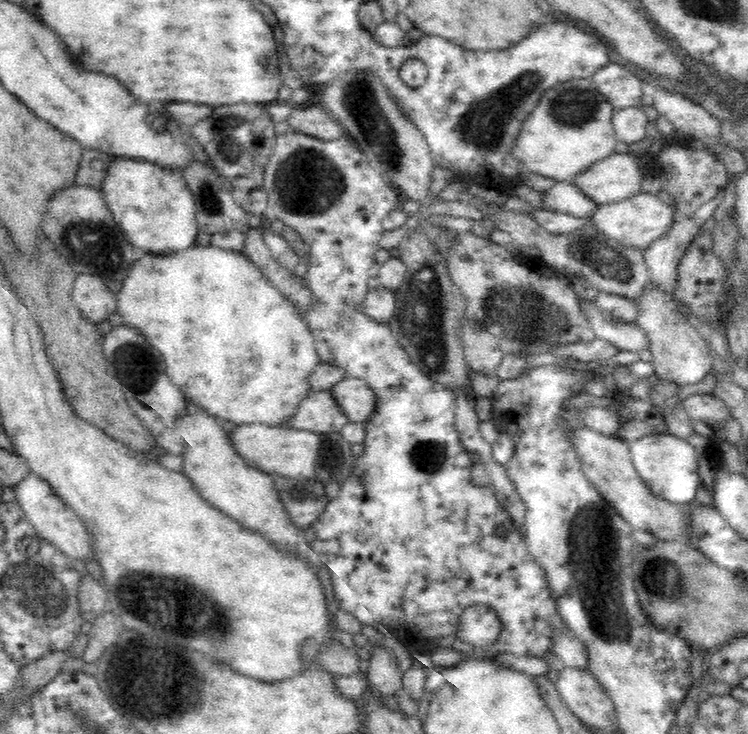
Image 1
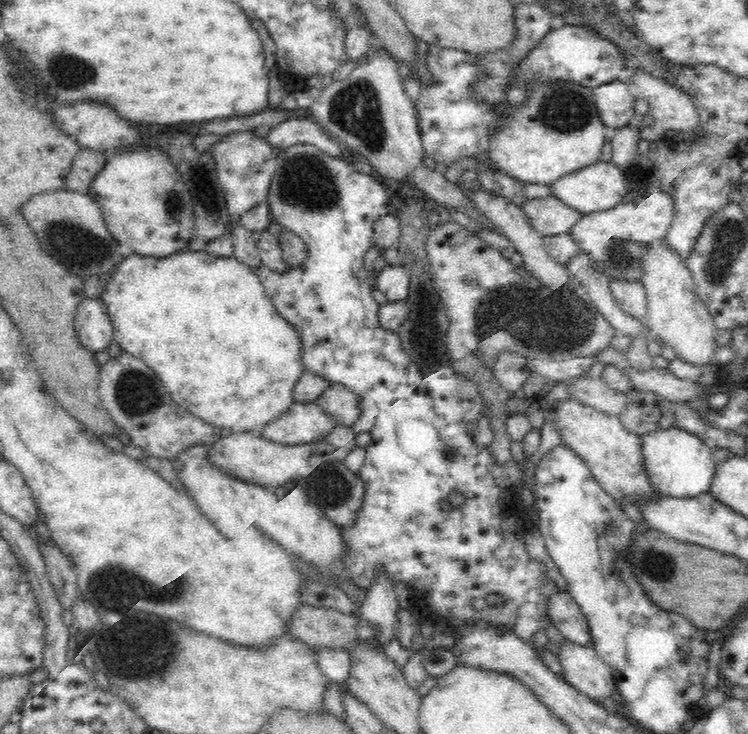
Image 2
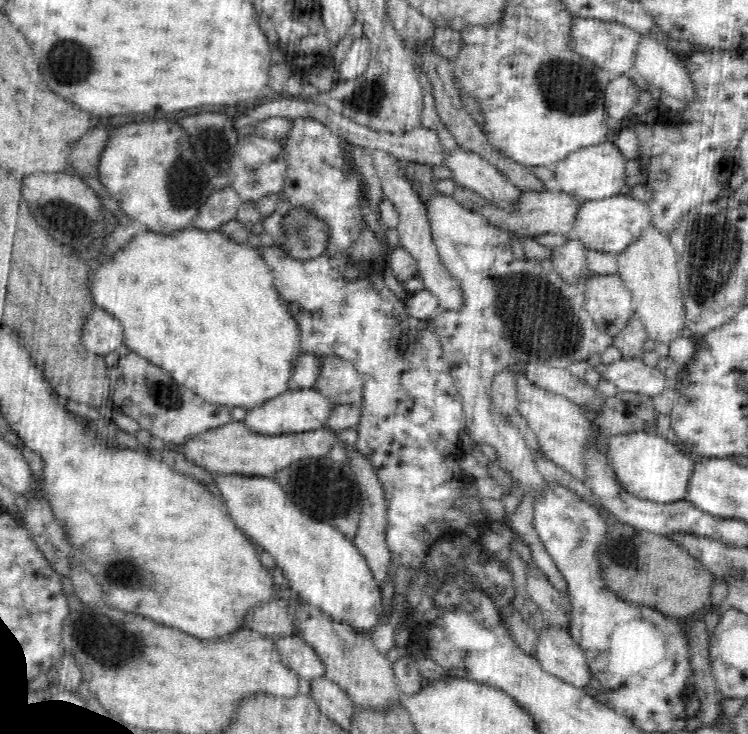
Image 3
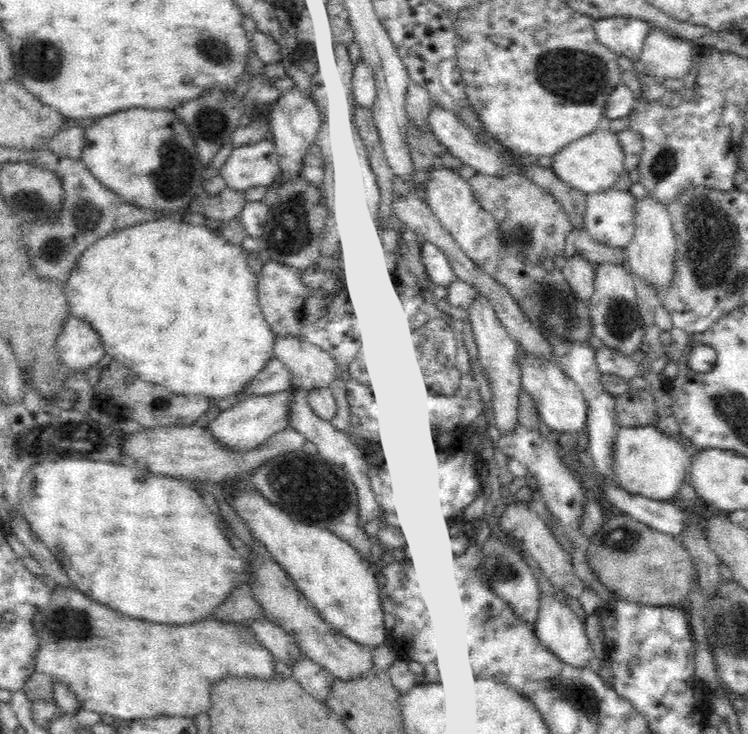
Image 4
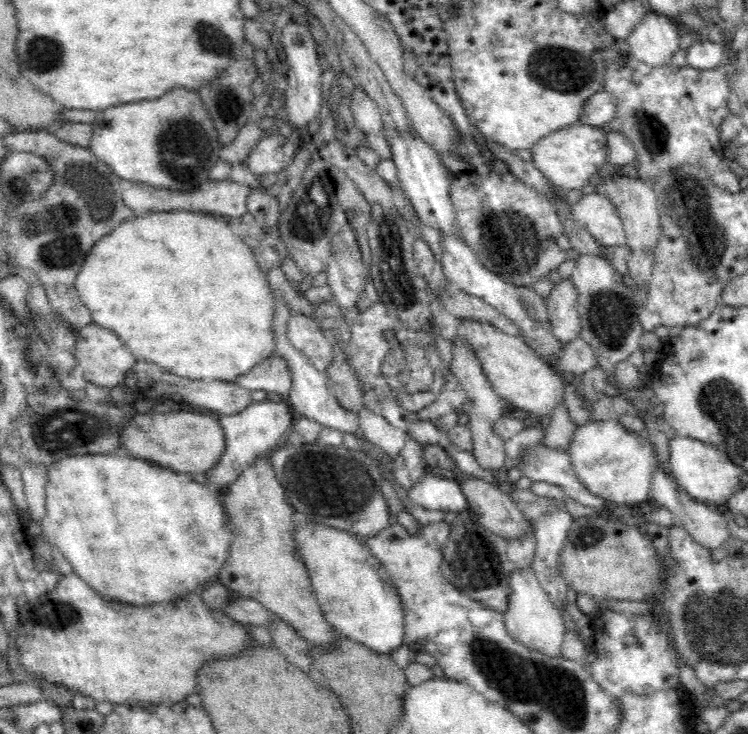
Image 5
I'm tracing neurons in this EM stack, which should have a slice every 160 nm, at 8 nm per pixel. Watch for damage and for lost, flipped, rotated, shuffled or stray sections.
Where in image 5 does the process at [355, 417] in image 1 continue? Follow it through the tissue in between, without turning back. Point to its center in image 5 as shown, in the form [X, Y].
[303, 334]

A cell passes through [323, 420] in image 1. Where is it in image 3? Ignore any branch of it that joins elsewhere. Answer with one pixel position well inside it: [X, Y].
[299, 411]

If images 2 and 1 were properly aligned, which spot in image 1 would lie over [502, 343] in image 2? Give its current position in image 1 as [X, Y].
[484, 345]

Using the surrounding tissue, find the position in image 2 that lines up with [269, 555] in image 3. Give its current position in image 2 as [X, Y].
[279, 546]

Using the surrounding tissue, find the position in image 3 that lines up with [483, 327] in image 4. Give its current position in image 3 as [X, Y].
[460, 331]

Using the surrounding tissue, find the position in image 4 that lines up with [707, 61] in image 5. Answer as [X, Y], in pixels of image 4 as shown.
[716, 60]

